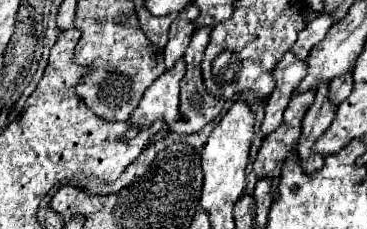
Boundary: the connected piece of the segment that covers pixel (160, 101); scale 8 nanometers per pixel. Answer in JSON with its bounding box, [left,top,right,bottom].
[126,57,186,139]

